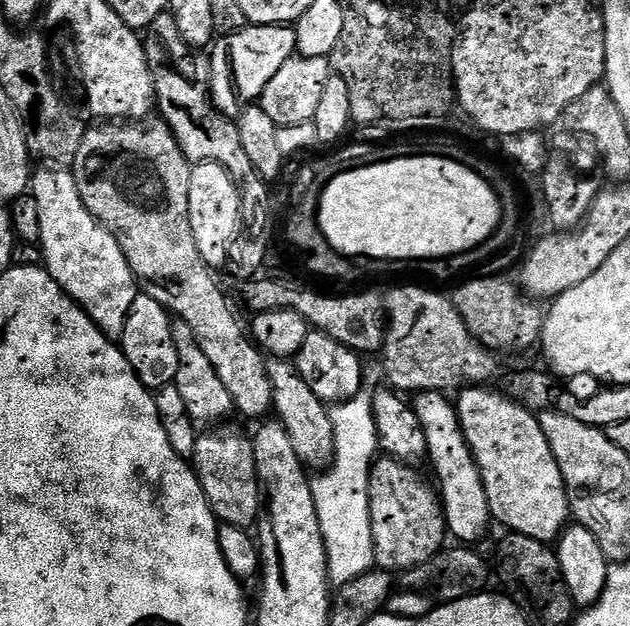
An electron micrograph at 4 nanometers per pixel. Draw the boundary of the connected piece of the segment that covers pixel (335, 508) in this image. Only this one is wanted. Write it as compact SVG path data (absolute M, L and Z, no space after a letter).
M360 394L344 404L334 405L330 409L335 435L335 461L331 467L320 471L319 477L311 480L313 502L317 506L317 518L321 522L321 534L327 547L327 575L332 585L338 586L353 582L353 578L364 576L376 567L375 547L373 546L373 530L369 518L369 478L371 468L380 455L379 434L375 425L375 415L371 405L371 396Z

